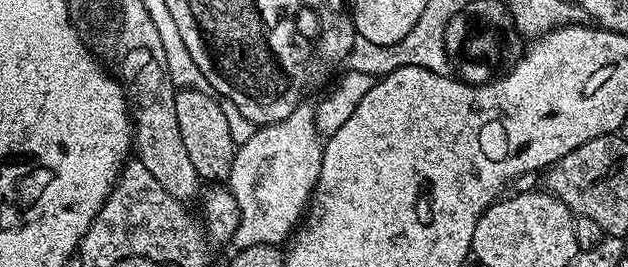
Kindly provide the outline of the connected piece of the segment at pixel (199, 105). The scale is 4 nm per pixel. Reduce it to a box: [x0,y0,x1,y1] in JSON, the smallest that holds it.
[175,88,236,183]

